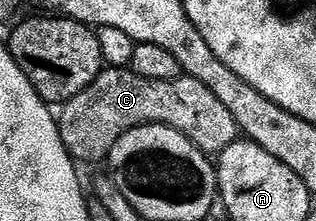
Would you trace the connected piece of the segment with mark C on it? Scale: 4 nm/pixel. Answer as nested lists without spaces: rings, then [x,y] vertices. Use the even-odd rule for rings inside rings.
[[[105,67],[82,94],[59,109],[60,137],[72,159],[84,164],[107,161],[113,146],[130,130],[147,124],[165,124],[190,138],[203,151],[219,154],[238,139],[236,120],[202,82],[187,74],[178,80],[147,80],[128,68]]]

